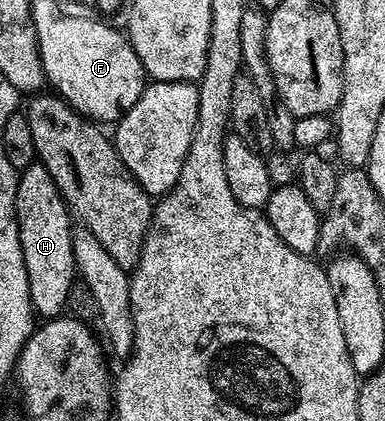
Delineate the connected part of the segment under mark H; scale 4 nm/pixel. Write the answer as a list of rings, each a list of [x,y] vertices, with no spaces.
[[[34,160],[27,169],[20,171],[17,180],[17,227],[19,244],[23,248],[23,264],[27,268],[29,295],[34,311],[42,319],[56,318],[66,313],[69,293],[73,290],[73,278],[77,269],[72,251],[74,225],[71,211],[61,199],[51,172]]]

